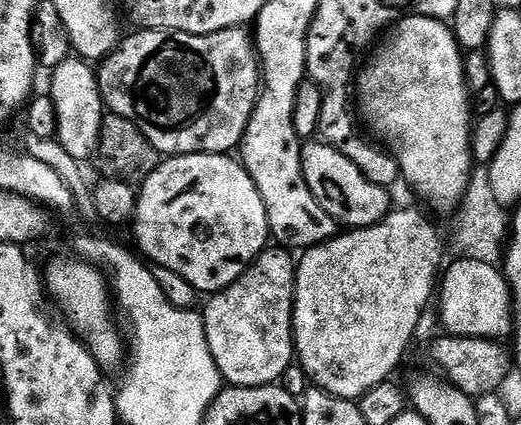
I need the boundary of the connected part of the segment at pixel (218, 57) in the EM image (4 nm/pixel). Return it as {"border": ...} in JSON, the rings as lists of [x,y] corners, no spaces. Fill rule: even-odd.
{"border":[[[230,27],[217,33],[208,35],[194,35],[193,33],[181,33],[180,31],[145,31],[142,29],[134,32],[116,51],[108,50],[104,54],[97,67],[99,76],[99,88],[106,110],[112,115],[120,115],[138,123],[140,129],[153,141],[160,156],[174,157],[177,155],[225,155],[234,152],[245,137],[245,129],[255,112],[257,102],[257,87],[255,91],[255,79],[257,83],[257,57],[250,38],[235,39],[236,28]]]}

